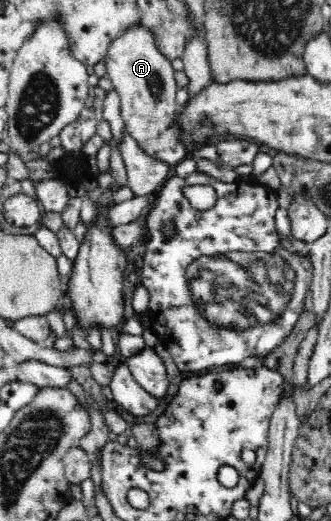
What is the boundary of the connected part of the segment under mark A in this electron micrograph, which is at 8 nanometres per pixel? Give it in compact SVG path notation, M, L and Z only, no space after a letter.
M139 24L127 29L111 41L104 60L106 74L120 96L121 119L127 133L149 157L171 166L181 162L185 157L186 143L175 117L175 112L181 110L175 95L175 70L171 67L171 60L157 49L149 29Z

